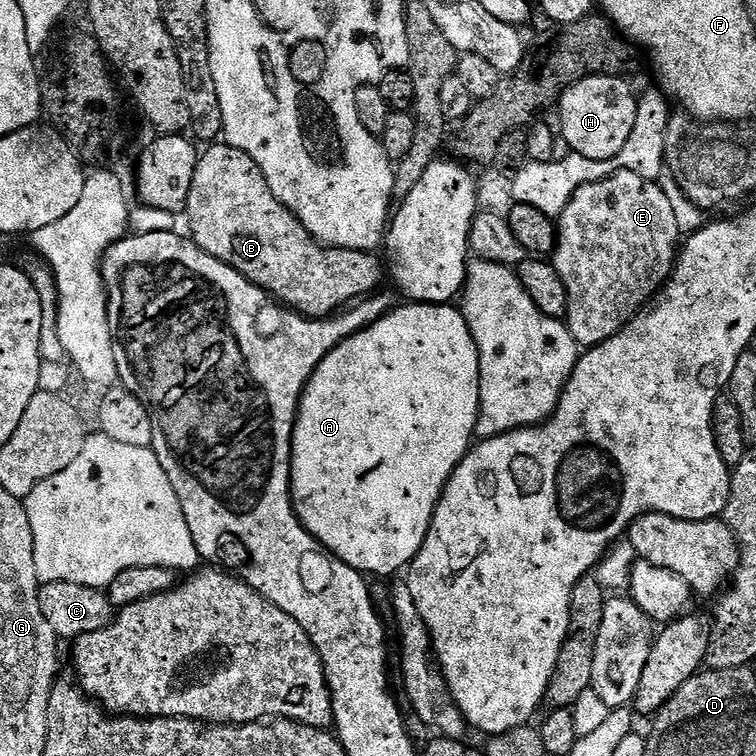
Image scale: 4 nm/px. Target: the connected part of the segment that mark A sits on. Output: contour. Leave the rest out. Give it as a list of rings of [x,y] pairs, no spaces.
[[[415,302],[405,303],[405,308],[393,307],[378,322],[374,322],[368,328],[363,328],[358,334],[343,340],[314,370],[314,374],[308,379],[308,384],[304,387],[304,394],[300,397],[300,410],[296,413],[296,429],[292,431],[292,505],[296,507],[296,516],[304,523],[304,528],[327,552],[333,552],[339,560],[346,562],[354,571],[372,576],[392,576],[395,572],[403,573],[408,565],[418,554],[422,542],[426,538],[428,528],[432,524],[432,516],[436,513],[436,504],[444,492],[444,487],[448,485],[448,480],[452,476],[452,471],[462,462],[462,458],[473,447],[476,436],[476,423],[480,417],[480,355],[476,349],[474,338],[470,334],[470,326],[466,322],[463,311],[452,304],[417,304]]]

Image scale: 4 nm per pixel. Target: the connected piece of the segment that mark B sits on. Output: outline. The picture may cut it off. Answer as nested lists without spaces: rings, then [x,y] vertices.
[[[216,142],[200,152],[200,161],[194,170],[194,182],[190,186],[190,198],[186,209],[190,238],[206,254],[226,262],[238,274],[254,282],[262,290],[266,290],[285,308],[299,312],[314,320],[322,320],[326,316],[335,316],[337,312],[361,301],[365,296],[373,295],[376,288],[386,280],[386,268],[379,255],[371,252],[355,252],[345,248],[330,248],[314,239],[302,222],[292,211],[268,188],[266,178],[250,158],[242,150],[230,146],[227,142]]]

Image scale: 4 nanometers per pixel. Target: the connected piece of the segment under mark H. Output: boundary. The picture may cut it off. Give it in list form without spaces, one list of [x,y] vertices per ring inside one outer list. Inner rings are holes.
[[[587,76],[559,97],[559,135],[571,151],[591,160],[613,160],[626,145],[632,143],[636,121],[637,93],[632,93],[629,81],[623,76]]]

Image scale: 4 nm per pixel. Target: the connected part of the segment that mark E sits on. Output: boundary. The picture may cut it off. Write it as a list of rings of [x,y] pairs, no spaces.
[[[621,170],[576,191],[558,218],[556,250],[550,263],[558,270],[566,286],[566,323],[581,349],[595,348],[617,336],[633,316],[659,293],[676,267],[681,244],[682,234],[678,230],[678,222],[674,222],[674,209],[659,183],[642,178],[631,170]]]

